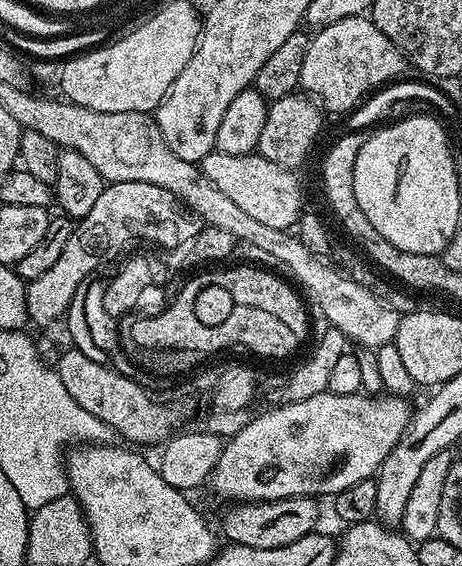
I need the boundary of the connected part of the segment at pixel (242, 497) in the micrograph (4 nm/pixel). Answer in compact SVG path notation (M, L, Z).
M326 392L311 396L305 400L297 400L296 402L284 401L284 406L275 406L272 410L267 410L264 414L256 414L250 417L249 422L236 435L226 439L220 459L210 474L209 486L212 486L217 493L223 498L229 499L232 503L242 502L271 502L283 501L286 498L320 496L319 494L328 494L334 496L340 494L345 488L350 488L353 484L357 484L357 480L365 480L366 478L375 478L378 475L381 464L385 460L385 456L389 456L389 452L399 441L405 432L405 428L411 423L413 406L410 406L406 397L398 394L390 394L383 392L378 396L360 392L358 394L350 394L349 396L337 396L336 394Z

